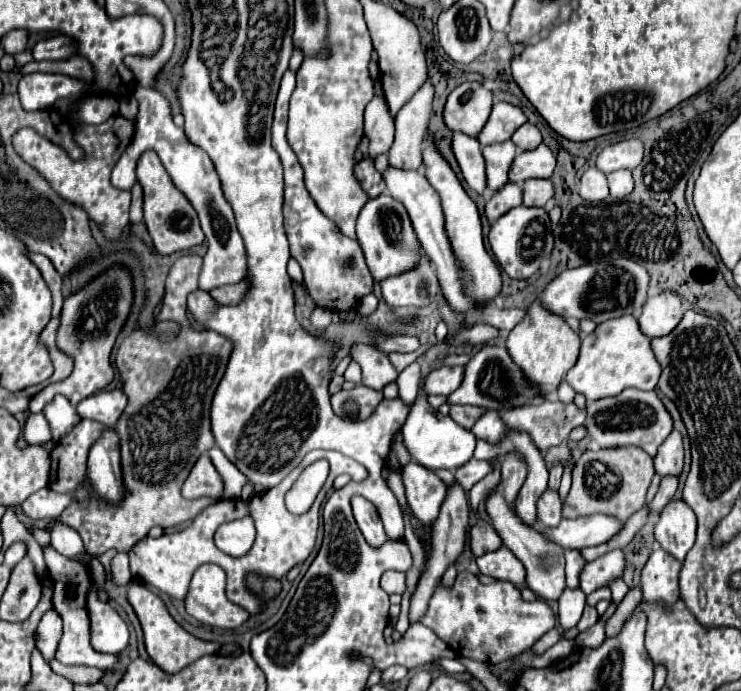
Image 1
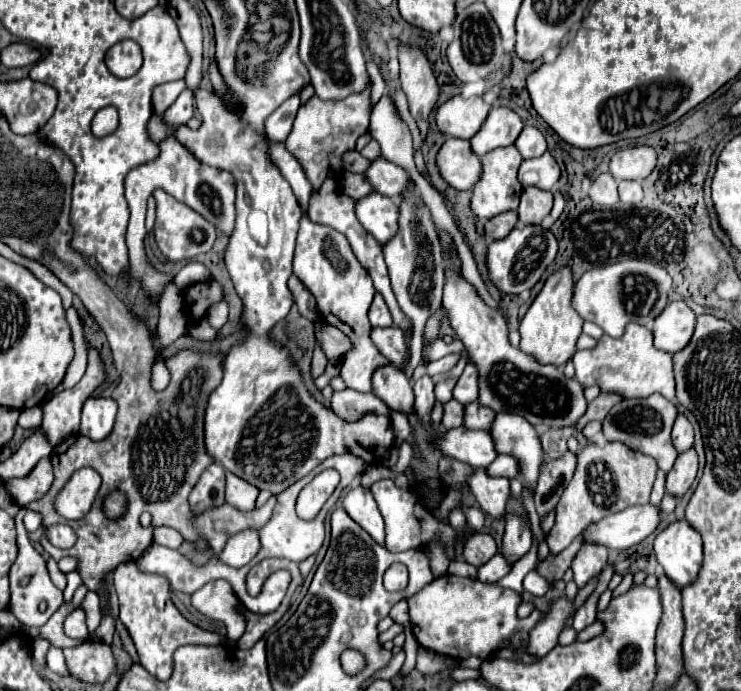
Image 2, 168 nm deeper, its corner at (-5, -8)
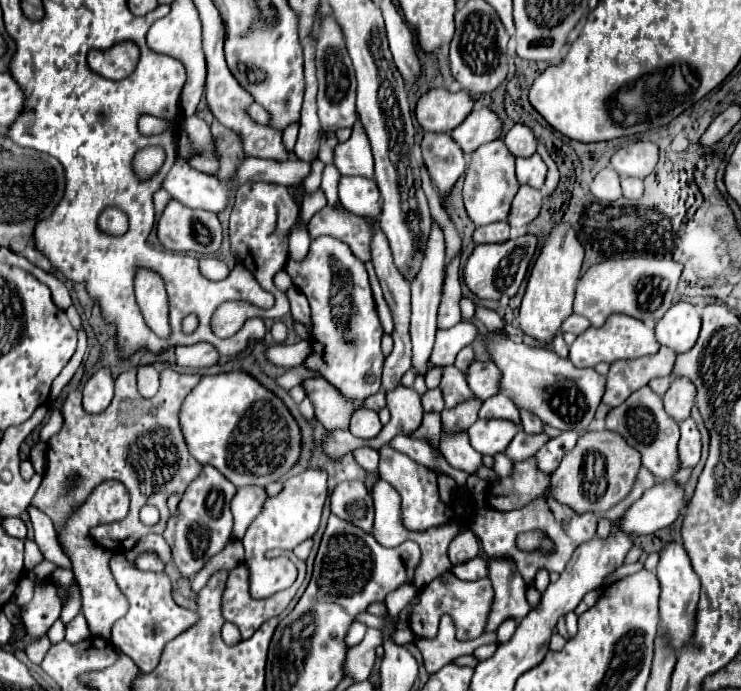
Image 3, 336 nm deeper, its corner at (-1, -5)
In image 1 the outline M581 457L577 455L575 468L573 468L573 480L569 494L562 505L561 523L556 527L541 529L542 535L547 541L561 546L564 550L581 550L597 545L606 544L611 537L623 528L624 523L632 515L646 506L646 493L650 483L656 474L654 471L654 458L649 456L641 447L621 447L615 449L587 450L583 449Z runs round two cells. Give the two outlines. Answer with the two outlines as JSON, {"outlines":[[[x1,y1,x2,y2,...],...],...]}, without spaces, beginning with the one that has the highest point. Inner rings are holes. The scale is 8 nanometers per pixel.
{"outlines":[[[630,446,594,451,583,449,583,452,581,457,576,457,571,488,562,505,562,518,577,519,593,514,608,514,625,523,646,506,646,493,656,473,654,458,644,449]],[[593,514,577,519,561,518,556,527,546,527,541,532,547,541,564,550,581,550,606,544,623,526,624,523,608,514]]]}

